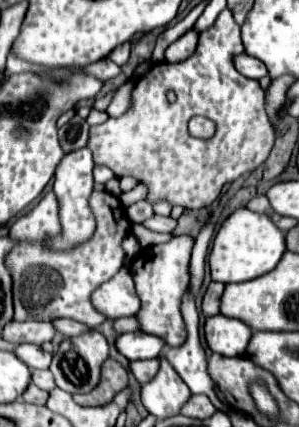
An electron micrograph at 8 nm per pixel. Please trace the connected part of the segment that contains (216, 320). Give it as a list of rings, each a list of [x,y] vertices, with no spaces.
[[[213,315],[205,321],[205,339],[213,353],[225,357],[245,355],[245,349],[253,337],[253,329],[239,319],[225,315]]]

